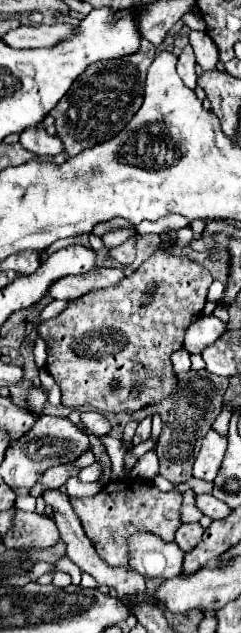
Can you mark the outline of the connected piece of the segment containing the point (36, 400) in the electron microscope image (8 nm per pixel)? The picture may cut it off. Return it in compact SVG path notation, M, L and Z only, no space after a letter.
M42 386L28 390L28 410L32 410L34 416L42 414L44 402L46 402L46 390Z

